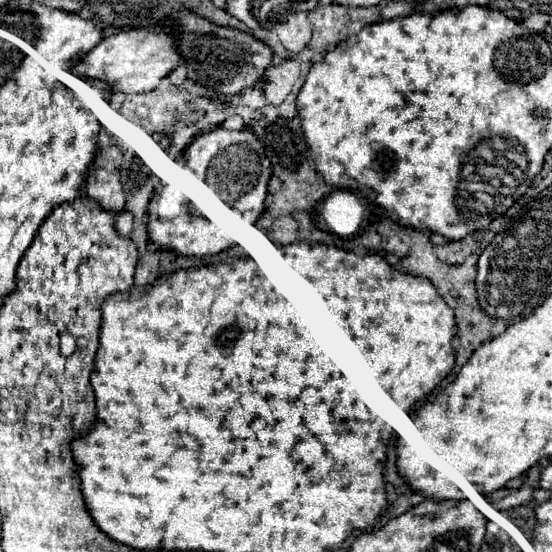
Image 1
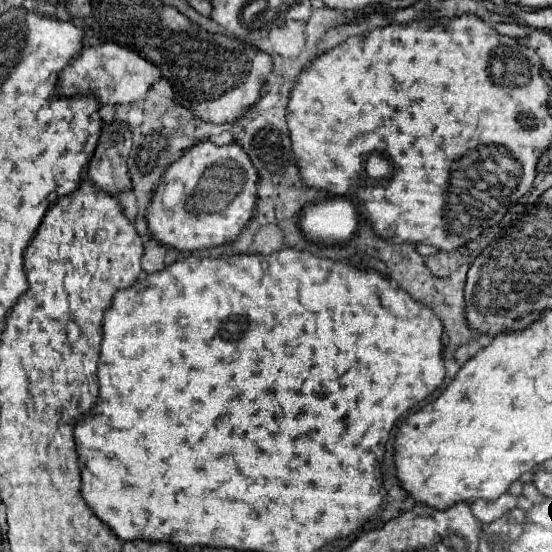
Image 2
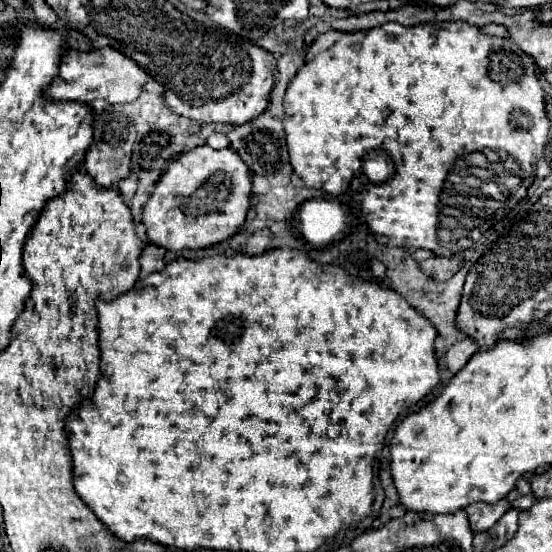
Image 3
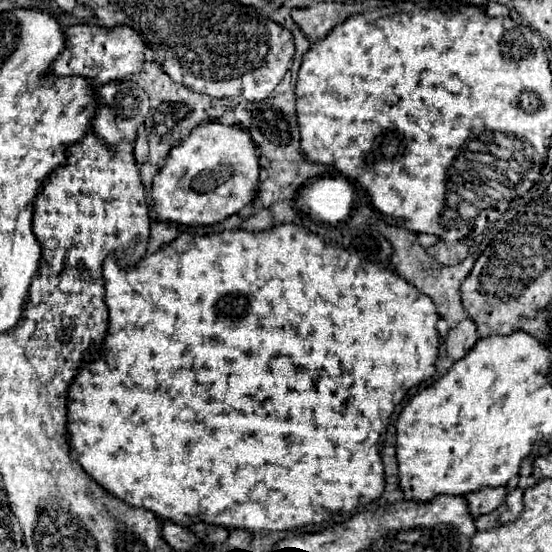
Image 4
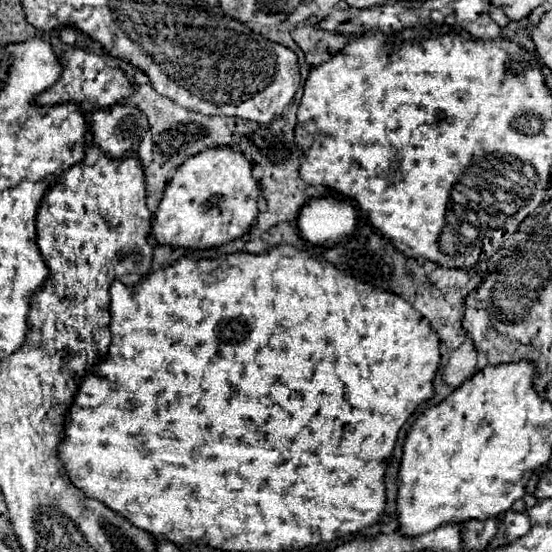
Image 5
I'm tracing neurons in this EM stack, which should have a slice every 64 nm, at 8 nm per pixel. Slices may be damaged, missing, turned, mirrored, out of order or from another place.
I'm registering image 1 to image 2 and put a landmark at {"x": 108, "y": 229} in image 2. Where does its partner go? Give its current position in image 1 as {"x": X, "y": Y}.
{"x": 102, "y": 236}

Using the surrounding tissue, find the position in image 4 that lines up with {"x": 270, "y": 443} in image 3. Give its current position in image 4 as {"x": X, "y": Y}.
{"x": 277, "y": 419}

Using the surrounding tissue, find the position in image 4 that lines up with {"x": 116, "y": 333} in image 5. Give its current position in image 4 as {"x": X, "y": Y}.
{"x": 110, "y": 311}

